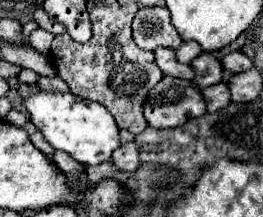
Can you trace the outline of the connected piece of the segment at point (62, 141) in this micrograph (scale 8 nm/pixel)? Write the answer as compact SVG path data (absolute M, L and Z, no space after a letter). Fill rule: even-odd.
M42 89L32 91L24 99L22 105L30 113L30 121L42 131L44 139L54 149L70 153L76 161L80 161L84 165L98 165L102 161L108 161L112 151L120 147L116 121L112 117L112 113L108 113L108 109L104 109L104 105L96 105L88 99L76 97L70 91L52 93L52 91L42 91Z

